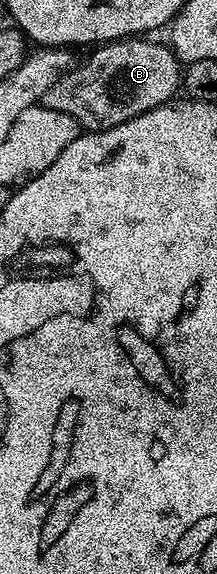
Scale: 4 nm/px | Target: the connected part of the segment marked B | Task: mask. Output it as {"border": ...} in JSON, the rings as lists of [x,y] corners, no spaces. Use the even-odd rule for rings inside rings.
{"border":[[[126,38],[94,47],[85,61],[78,63],[69,72],[47,90],[43,101],[51,110],[63,110],[63,114],[71,114],[81,124],[82,129],[91,132],[111,130],[147,110],[157,108],[161,104],[170,103],[178,95],[182,87],[183,64],[173,53],[168,43],[156,44],[153,38]]]}

